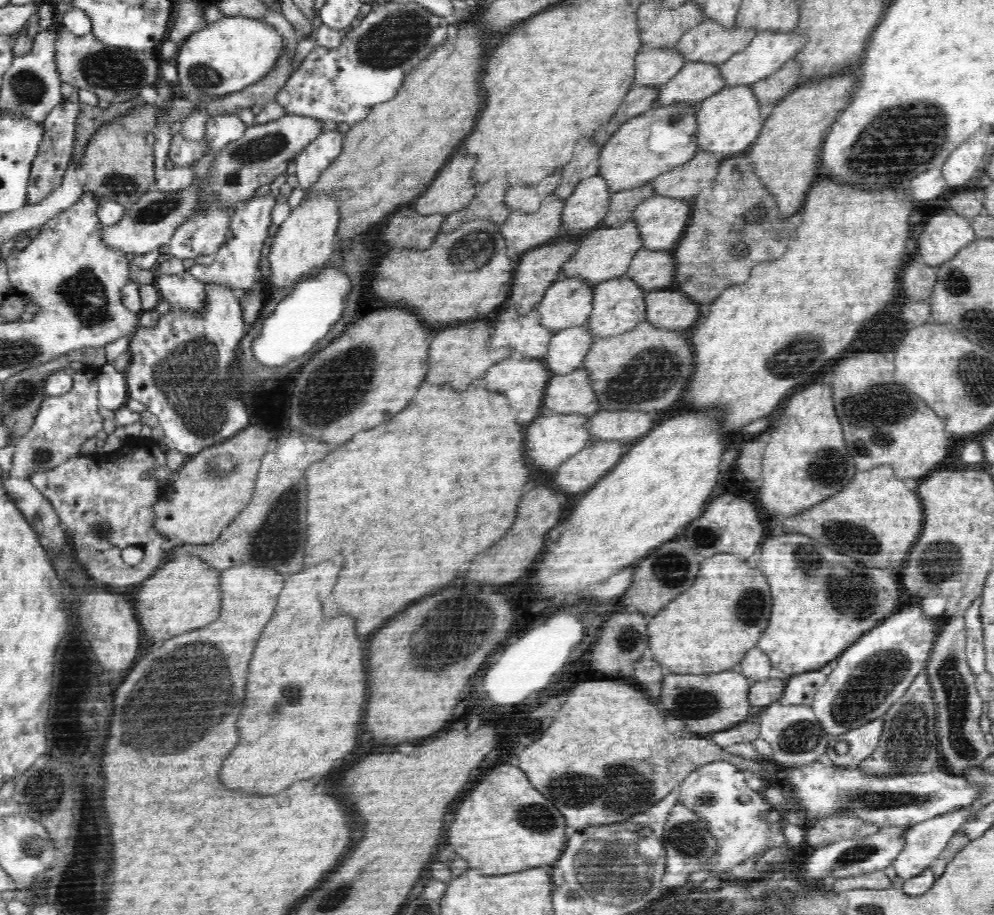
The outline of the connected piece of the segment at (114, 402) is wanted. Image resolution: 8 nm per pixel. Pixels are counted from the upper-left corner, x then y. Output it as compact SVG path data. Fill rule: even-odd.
M110 363L99 368L99 406L110 411L118 411L129 400L126 373L118 372Z

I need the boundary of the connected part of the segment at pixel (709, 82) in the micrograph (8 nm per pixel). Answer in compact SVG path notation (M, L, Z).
M687 62L658 92L654 105L672 105L673 102L702 102L726 87L720 75L720 66L706 62Z

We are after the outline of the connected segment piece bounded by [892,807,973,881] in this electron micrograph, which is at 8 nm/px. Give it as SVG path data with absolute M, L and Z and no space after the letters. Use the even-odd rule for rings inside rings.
M972 808L948 812L912 825L902 834L906 844L892 862L897 876L905 881L920 875L940 856L959 826L970 816Z

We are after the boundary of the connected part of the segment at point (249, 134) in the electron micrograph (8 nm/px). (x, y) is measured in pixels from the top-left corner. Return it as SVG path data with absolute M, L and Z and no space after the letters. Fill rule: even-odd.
M284 115L266 124L247 127L238 140L229 142L216 153L209 172L196 184L172 192L153 187L136 204L126 208L120 222L103 226L102 239L112 249L126 254L159 250L170 242L173 232L187 219L203 214L212 207L234 209L239 202L254 197L260 186L272 184L282 172L286 172L288 163L298 158L300 152L323 133L322 124L323 120L317 117Z

